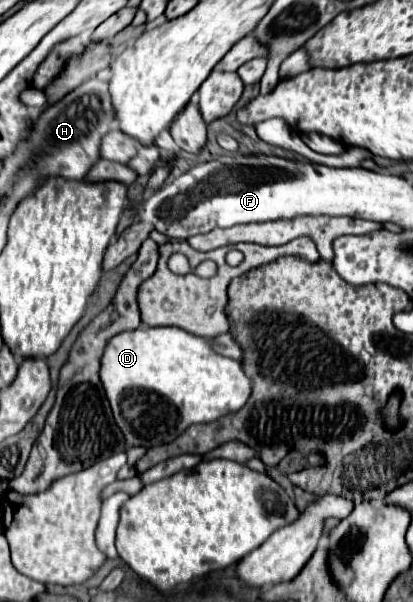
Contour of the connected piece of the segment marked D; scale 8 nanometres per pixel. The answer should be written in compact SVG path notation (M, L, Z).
M141 326L137 330L113 336L101 360L101 382L105 386L113 418L125 436L127 448L133 446L153 448L175 442L175 438L179 438L179 434L183 434L183 430L187 430L193 424L215 422L227 414L233 414L235 410L241 410L247 398L251 396L251 378L243 374L241 362L215 354L215 350L211 350L209 340L193 336L173 326L167 328Z

